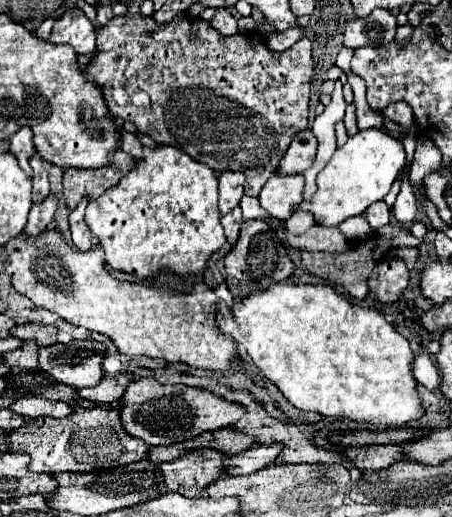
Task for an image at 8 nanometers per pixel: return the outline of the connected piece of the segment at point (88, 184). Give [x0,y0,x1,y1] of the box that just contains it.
[63,150,137,210]

